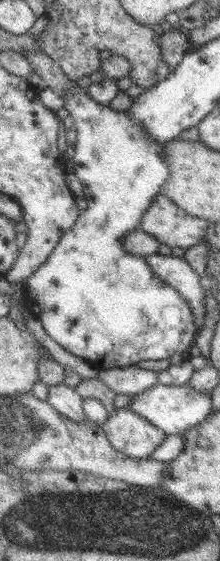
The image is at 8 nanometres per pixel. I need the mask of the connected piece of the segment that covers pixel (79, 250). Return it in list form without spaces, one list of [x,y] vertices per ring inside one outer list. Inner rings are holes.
[[[80,87],[70,89],[64,97],[61,97],[61,103],[68,111],[70,117],[73,119],[72,128],[76,132],[75,143],[70,149],[69,156],[71,158],[69,163],[69,171],[73,172],[79,179],[83,187],[83,199],[86,201],[86,209],[81,210],[75,219],[73,227],[60,236],[56,245],[52,248],[50,255],[46,258],[44,263],[41,263],[32,275],[25,279],[25,287],[27,291],[22,292],[22,298],[25,298],[25,308],[41,323],[44,331],[53,339],[64,351],[76,355],[76,357],[85,359],[90,363],[103,363],[106,368],[121,368],[126,366],[134,366],[138,361],[152,359],[169,359],[174,353],[187,353],[189,348],[194,344],[197,334],[198,326],[194,323],[192,310],[188,302],[167,283],[164,283],[157,275],[150,271],[144,256],[135,256],[126,253],[122,249],[122,240],[128,231],[138,229],[140,225],[140,218],[152,198],[159,193],[162,183],[169,179],[169,171],[165,164],[165,155],[163,154],[163,146],[156,143],[141,129],[141,127],[134,121],[134,118],[129,115],[129,112],[116,111],[107,105],[96,103],[83,91]]]

